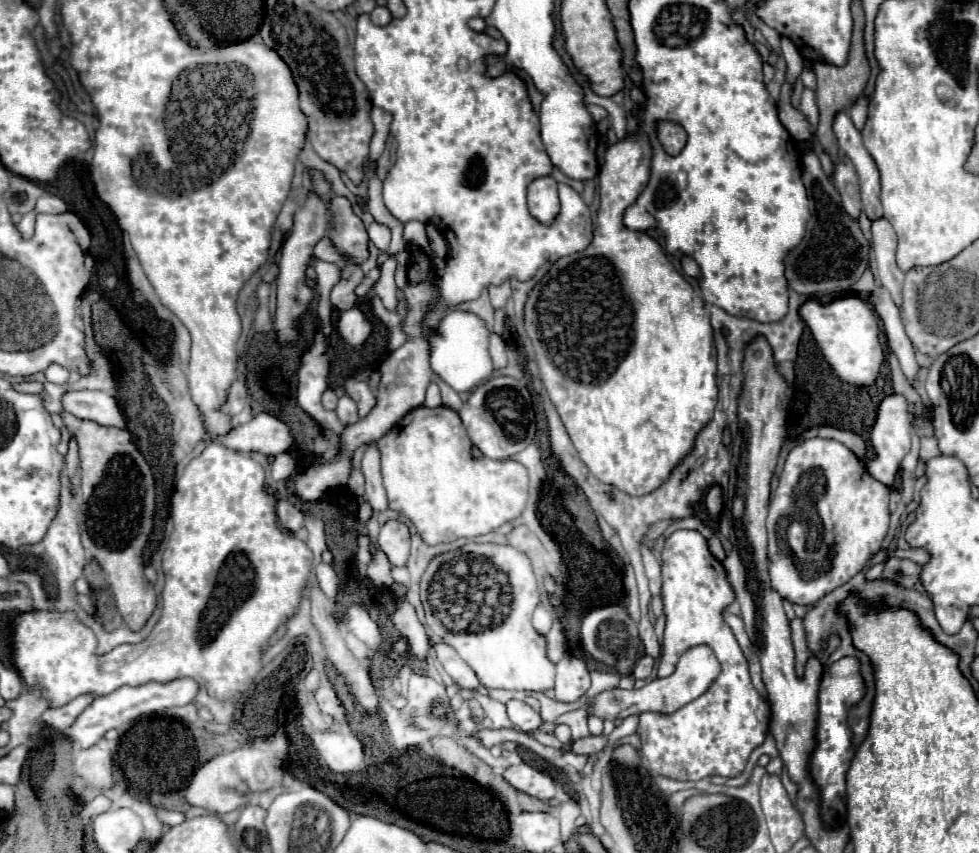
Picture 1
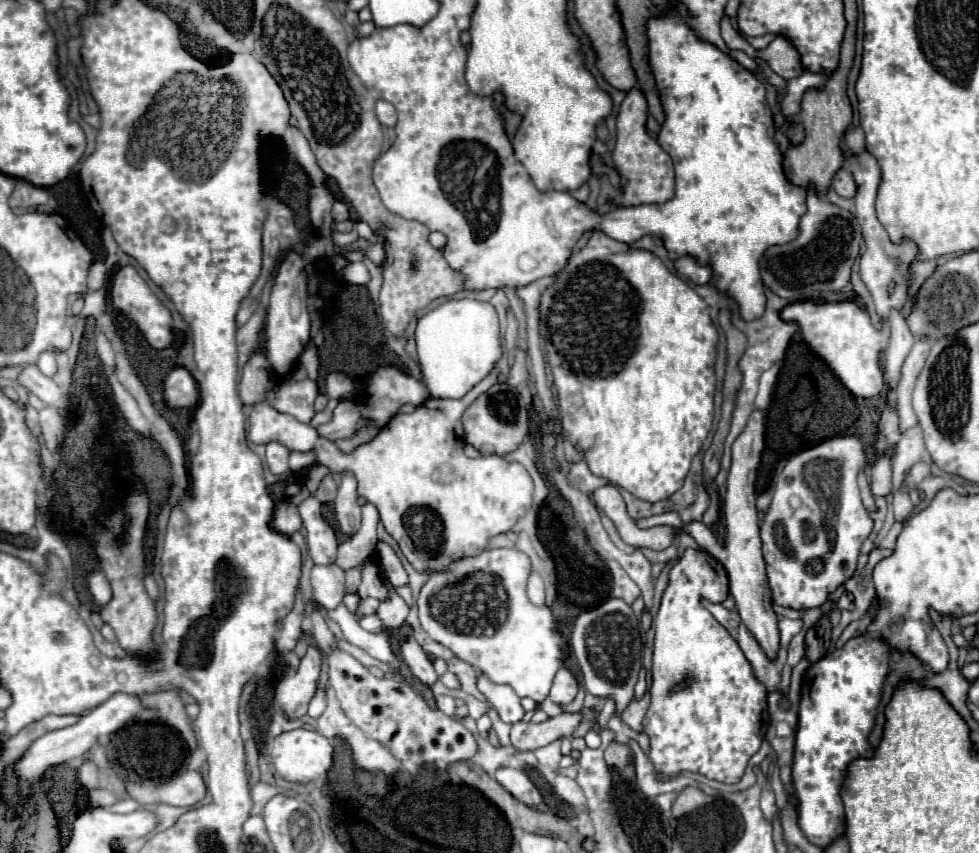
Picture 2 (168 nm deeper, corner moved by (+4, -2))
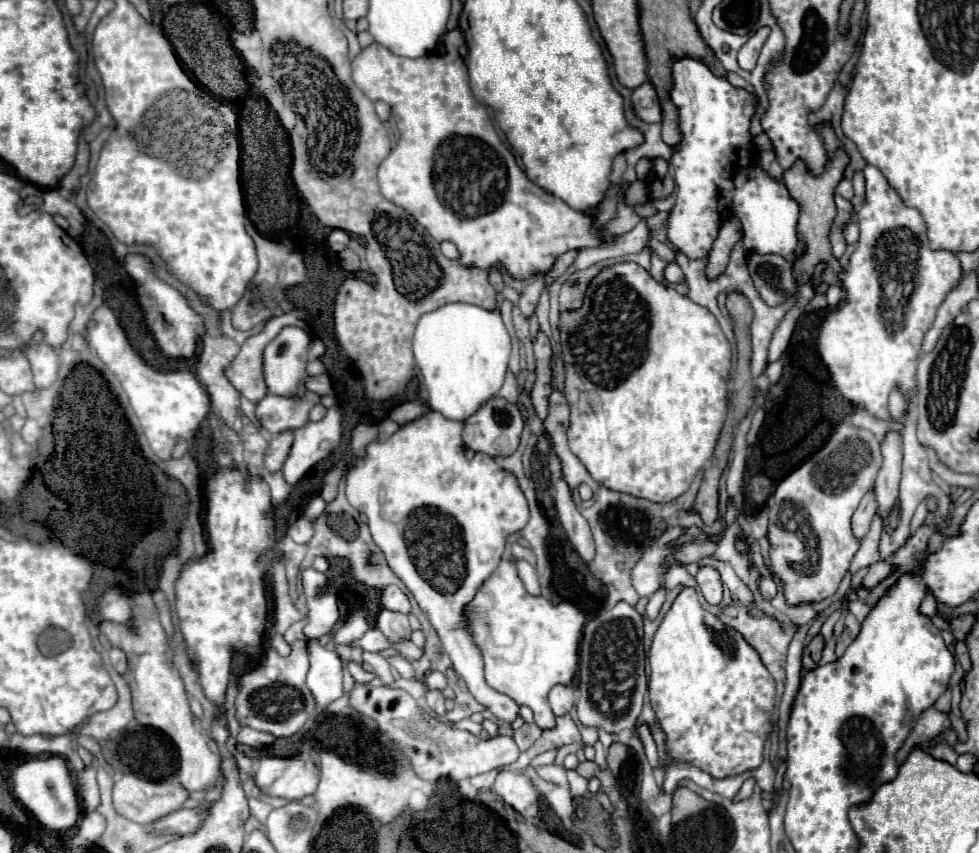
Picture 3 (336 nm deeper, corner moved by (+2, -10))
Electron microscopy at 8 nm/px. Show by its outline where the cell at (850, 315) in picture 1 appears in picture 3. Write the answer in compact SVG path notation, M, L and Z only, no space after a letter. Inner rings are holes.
M865 167L865 203L859 209L859 241L849 257L849 265L839 273L845 303L837 311L828 313L819 331L819 355L831 373L833 385L853 405L865 409L875 419L889 421L889 395L899 391L907 401L917 387L917 363L921 357L921 343L925 333L935 321L935 313L947 293L957 285L963 275L957 253L933 249L927 239L927 225L921 213L905 207L899 195L889 187L887 179L877 167Z

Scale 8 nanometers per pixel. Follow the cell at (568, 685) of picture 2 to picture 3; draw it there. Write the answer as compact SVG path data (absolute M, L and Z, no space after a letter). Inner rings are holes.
M555 685L549 691L549 705L555 715L565 715L575 703L575 691L567 685Z

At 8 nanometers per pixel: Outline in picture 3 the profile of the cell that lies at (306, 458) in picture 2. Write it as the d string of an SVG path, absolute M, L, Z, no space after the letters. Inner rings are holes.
M329 409L327 415L311 423L307 421L303 427L293 429L293 445L283 463L283 479L289 485L295 485L315 463L329 457L331 451L341 441L341 411Z

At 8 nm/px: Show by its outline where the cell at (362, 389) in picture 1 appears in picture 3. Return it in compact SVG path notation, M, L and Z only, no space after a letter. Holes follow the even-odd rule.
M285 327L281 333L265 347L263 351L263 377L267 385L267 393L271 395L281 395L281 397L291 397L297 393L297 385L303 385L305 391L313 391L319 395L331 395L333 393L333 383L329 379L329 389L325 387L325 377L307 377L307 353L309 353L309 343L311 337L297 327Z

